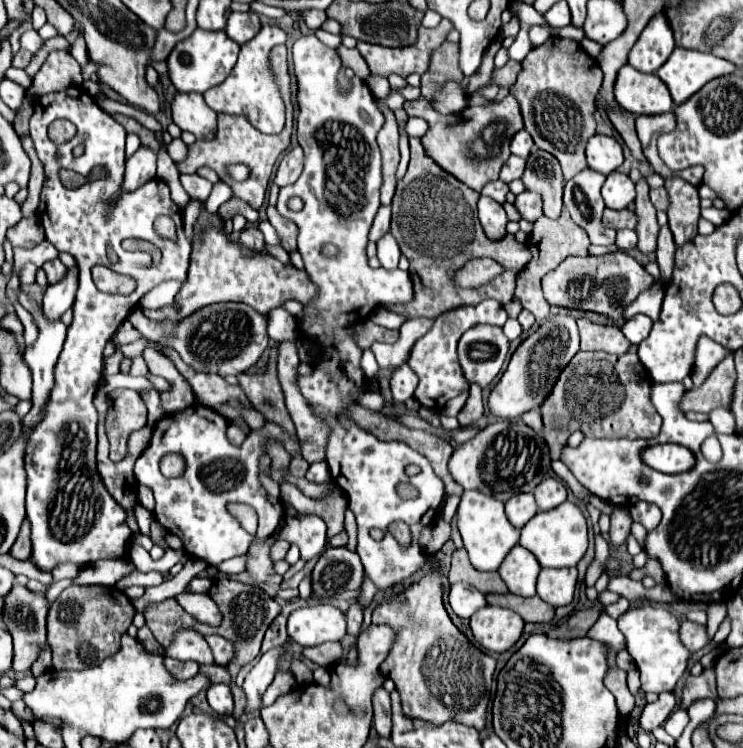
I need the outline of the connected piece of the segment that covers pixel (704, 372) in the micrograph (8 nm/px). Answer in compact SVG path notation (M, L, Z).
M699 337L697 351L695 351L695 371L693 371L693 387L701 387L705 377L711 373L711 369L725 357L725 347L711 341L709 337Z

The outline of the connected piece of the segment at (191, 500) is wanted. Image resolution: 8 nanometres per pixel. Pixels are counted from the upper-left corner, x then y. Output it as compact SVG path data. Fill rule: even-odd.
M191 405L189 409L185 411L179 411L179 413L171 413L167 417L163 417L155 429L153 429L153 439L151 439L151 445L143 451L143 455L139 457L139 461L135 463L135 479L147 487L153 489L155 493L155 519L171 533L179 533L183 535L183 545L185 545L185 551L193 557L199 557L203 561L207 561L209 565L217 565L225 559L231 559L231 557L239 557L239 555L245 555L253 537L241 529L241 523L227 511L227 503L231 501L237 501L237 503L245 503L249 507L253 507L257 511L257 517L259 517L259 539L265 539L265 537L271 537L275 533L275 529L279 527L283 515L285 515L285 509L283 505L279 503L279 499L273 499L267 489L263 487L263 483L259 481L259 475L261 475L261 457L265 455L265 443L281 443L285 447L285 451L289 453L289 459L301 455L301 443L299 443L299 437L295 433L287 433L281 425L277 423L271 423L267 421L259 431L251 431L247 435L247 441L241 445L241 447L233 447L227 437L225 437L225 429L227 429L227 419L221 417L217 411L213 409L207 409L203 405ZM165 453L179 453L185 457L187 461L187 469L181 477L177 479L167 479L161 475L159 471L159 459L165 455Z

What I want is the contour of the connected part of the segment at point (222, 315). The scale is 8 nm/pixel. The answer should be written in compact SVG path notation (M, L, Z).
M243 303L207 305L207 309L199 309L195 317L189 317L183 325L179 325L179 329L175 329L175 341L171 341L171 345L175 345L183 361L193 369L219 375L237 375L253 367L267 349L267 317Z

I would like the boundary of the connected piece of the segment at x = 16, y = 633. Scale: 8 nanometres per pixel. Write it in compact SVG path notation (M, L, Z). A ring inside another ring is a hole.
M13 585L11 593L5 597L5 611L3 611L3 621L13 637L15 645L15 655L13 655L13 665L11 671L21 673L27 671L33 661L37 659L41 647L47 643L47 631L45 631L45 617L47 617L47 599L45 593L33 593L27 587Z

